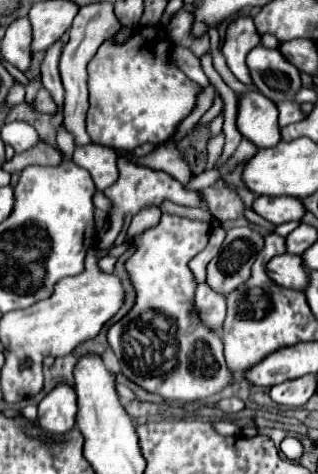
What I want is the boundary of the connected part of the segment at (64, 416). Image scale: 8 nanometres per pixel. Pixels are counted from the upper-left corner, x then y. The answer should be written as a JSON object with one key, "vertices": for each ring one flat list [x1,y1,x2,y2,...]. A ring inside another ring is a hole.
{"vertices":[[59,382,41,402,37,422,51,434,63,434,75,426,77,394,67,382]]}

